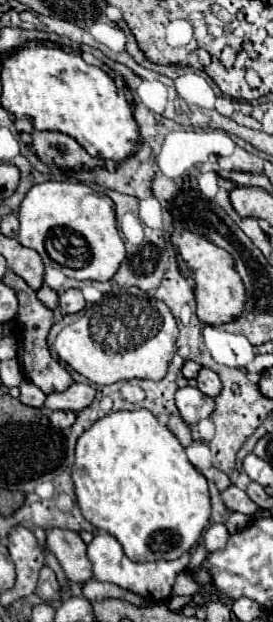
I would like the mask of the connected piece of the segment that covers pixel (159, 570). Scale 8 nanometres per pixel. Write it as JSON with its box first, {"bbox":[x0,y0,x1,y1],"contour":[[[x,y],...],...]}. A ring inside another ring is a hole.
{"bbox":[88,533,190,601],"contour":[[[96,533],[92,543],[88,545],[88,559],[92,563],[92,575],[96,581],[102,583],[114,583],[120,585],[122,589],[128,589],[144,599],[152,599],[152,601],[166,601],[170,597],[170,589],[178,577],[178,573],[188,569],[190,563],[190,553],[184,553],[182,557],[174,559],[174,561],[148,561],[148,563],[138,563],[132,561],[124,555],[120,543],[108,535],[108,533]]]}

